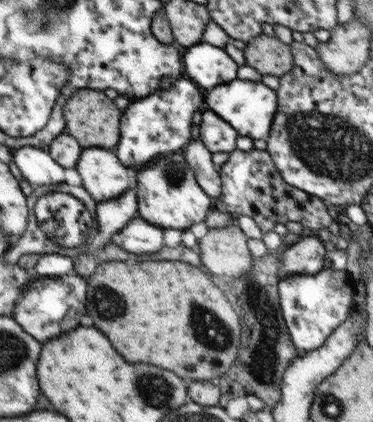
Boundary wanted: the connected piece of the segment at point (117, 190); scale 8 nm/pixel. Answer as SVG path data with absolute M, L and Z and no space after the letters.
M85 148L74 168L81 176L82 186L97 202L119 197L131 187L128 167L112 149Z

